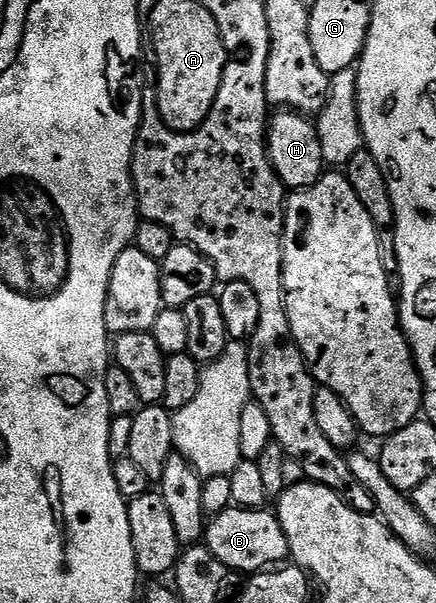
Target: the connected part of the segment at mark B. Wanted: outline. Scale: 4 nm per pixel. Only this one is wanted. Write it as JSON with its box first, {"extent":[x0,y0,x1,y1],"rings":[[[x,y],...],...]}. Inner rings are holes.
{"extent":[204,505,290,576],"rings":[[[231,505],[230,509],[209,519],[204,545],[210,549],[212,556],[216,556],[216,560],[226,565],[227,571],[243,570],[246,576],[253,576],[290,558],[288,540],[284,536],[284,528],[278,523],[278,515],[268,511],[266,508],[243,510],[241,506]]]}

